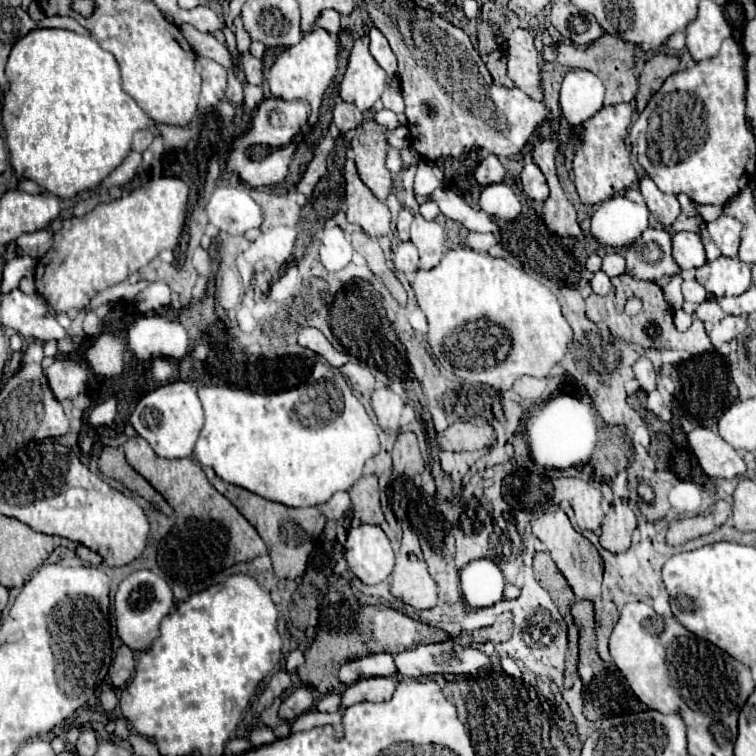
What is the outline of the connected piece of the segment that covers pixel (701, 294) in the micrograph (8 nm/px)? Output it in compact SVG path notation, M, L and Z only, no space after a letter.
M684 279L684 283L682 283L682 295L684 295L686 303L702 303L708 297L706 289L696 279Z

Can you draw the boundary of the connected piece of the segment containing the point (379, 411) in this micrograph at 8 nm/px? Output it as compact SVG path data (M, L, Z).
M378 387L372 393L372 409L378 417L378 425L384 433L392 435L400 429L400 415L404 409L404 401L392 393L388 387Z

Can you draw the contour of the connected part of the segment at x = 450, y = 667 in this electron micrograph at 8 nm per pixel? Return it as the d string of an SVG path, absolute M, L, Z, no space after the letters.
M434 643L396 653L394 663L398 673L406 677L420 677L432 673L470 675L490 665L490 659L484 653L470 647L462 649L456 643Z

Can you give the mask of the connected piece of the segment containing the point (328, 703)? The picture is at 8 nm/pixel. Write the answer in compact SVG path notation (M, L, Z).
M326 695L326 697L322 697L322 701L318 701L316 709L318 711L334 711L334 709L338 709L338 703L340 703L338 695Z

